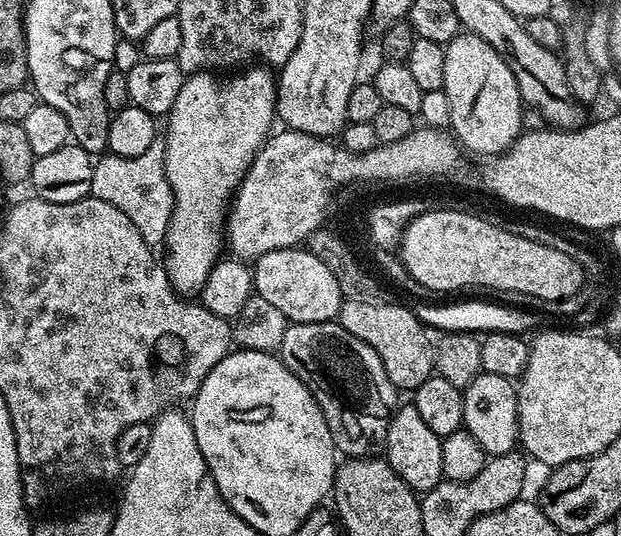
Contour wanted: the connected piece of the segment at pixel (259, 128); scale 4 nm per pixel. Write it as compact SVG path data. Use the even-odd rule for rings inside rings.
M247 67L244 73L235 73L232 77L219 77L218 72L204 71L201 73L190 74L184 80L181 91L177 91L177 103L173 103L171 112L166 114L165 122L167 121L167 137L162 138L163 146L165 147L165 175L171 184L173 191L173 199L175 206L173 207L173 215L169 219L169 227L167 228L167 240L165 242L165 250L167 249L167 261L165 257L165 268L167 278L171 280L171 286L176 293L180 295L188 295L187 293L198 294L203 288L205 279L209 279L209 271L214 265L221 260L222 249L225 249L225 210L230 206L232 196L239 187L240 181L247 173L248 167L253 163L253 159L259 154L259 149L268 139L272 132L273 126L276 124L277 114L275 112L275 86L277 77L270 68L267 67Z

